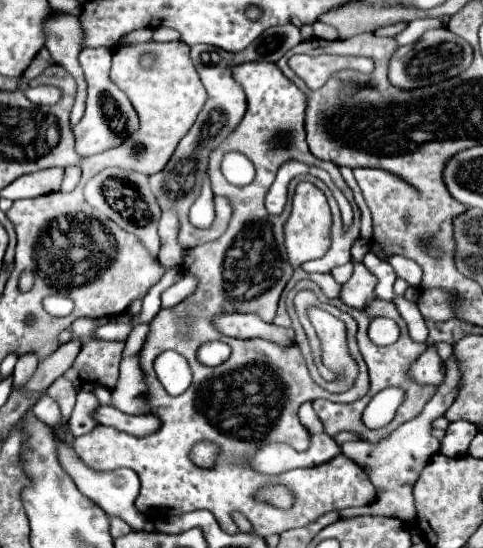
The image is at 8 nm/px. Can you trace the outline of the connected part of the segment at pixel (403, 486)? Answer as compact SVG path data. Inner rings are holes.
M450 359L444 383L438 387L438 391L434 393L434 397L430 399L430 403L424 407L424 411L418 417L402 423L398 429L394 429L390 433L390 437L384 437L374 445L368 441L356 441L356 443L344 443L342 445L342 455L352 459L362 471L366 471L368 479L372 481L372 485L378 491L376 499L370 505L356 509L356 515L382 515L382 517L396 517L404 523L414 523L416 509L414 509L412 487L414 487L420 471L428 463L428 459L432 455L436 455L440 449L440 441L430 435L432 421L436 417L442 417L446 413L446 409L454 403L458 379L460 379L460 371L456 365L456 359Z

